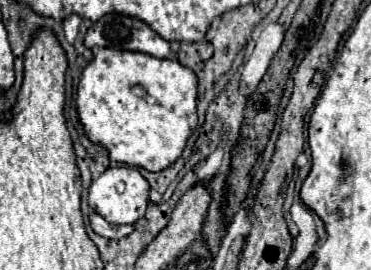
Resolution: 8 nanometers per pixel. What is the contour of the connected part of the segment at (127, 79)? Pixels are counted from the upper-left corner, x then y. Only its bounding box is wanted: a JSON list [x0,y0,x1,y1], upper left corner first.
[77,49,197,171]

